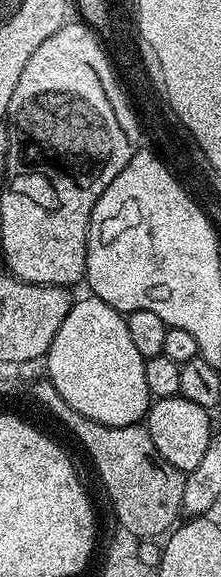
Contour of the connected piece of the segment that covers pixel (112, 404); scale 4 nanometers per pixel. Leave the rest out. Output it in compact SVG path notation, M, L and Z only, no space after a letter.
M95 298L77 299L69 313L66 314L62 326L54 335L53 344L46 355L48 362L47 379L51 380L54 390L78 414L90 418L94 422L102 422L106 426L130 426L141 423L147 417L150 397L146 390L146 357L138 354L130 330L126 330L126 319L115 308Z

